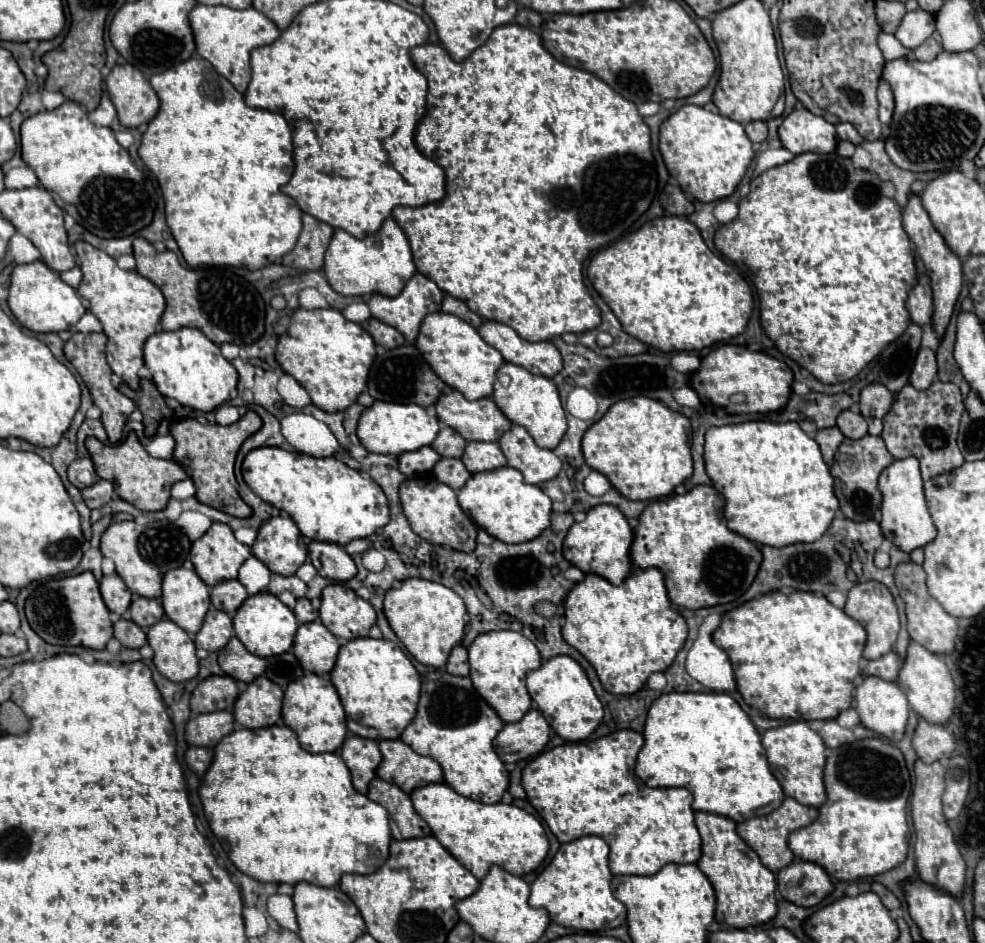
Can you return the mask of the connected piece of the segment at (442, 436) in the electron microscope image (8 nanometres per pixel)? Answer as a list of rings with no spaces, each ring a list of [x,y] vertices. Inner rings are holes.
[[[443,426],[431,446],[433,446],[433,450],[439,456],[445,456],[445,458],[461,458],[467,442],[463,440],[463,436],[459,432],[455,432],[449,426]]]

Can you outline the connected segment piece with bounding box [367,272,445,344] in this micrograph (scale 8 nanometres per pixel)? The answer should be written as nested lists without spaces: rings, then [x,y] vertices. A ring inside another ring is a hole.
[[[417,272],[417,274],[405,284],[405,288],[401,290],[399,296],[395,296],[395,298],[385,298],[385,296],[373,294],[367,304],[369,304],[369,308],[371,308],[371,316],[373,316],[373,318],[379,318],[381,322],[387,322],[389,326],[395,326],[395,328],[407,338],[407,342],[413,344],[415,338],[417,338],[417,334],[419,334],[419,328],[421,328],[423,318],[425,318],[427,314],[431,314],[431,312],[439,312],[443,298],[445,298],[445,294],[435,286],[435,282]]]

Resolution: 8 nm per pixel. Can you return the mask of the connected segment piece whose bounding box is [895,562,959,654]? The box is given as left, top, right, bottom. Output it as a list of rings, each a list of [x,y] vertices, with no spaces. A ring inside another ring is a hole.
[[[913,562],[899,564],[895,570],[895,584],[899,588],[903,602],[905,602],[909,636],[933,654],[953,654],[955,652],[955,638],[959,632],[959,618],[947,614],[943,610],[943,606],[929,594],[927,584],[925,584],[925,570]]]

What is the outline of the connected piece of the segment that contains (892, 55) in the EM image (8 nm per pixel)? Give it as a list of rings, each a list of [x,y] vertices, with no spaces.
[[[885,32],[879,34],[879,50],[883,52],[883,58],[887,62],[897,60],[897,58],[905,58],[911,54],[911,50],[905,48],[893,34],[885,34]]]

